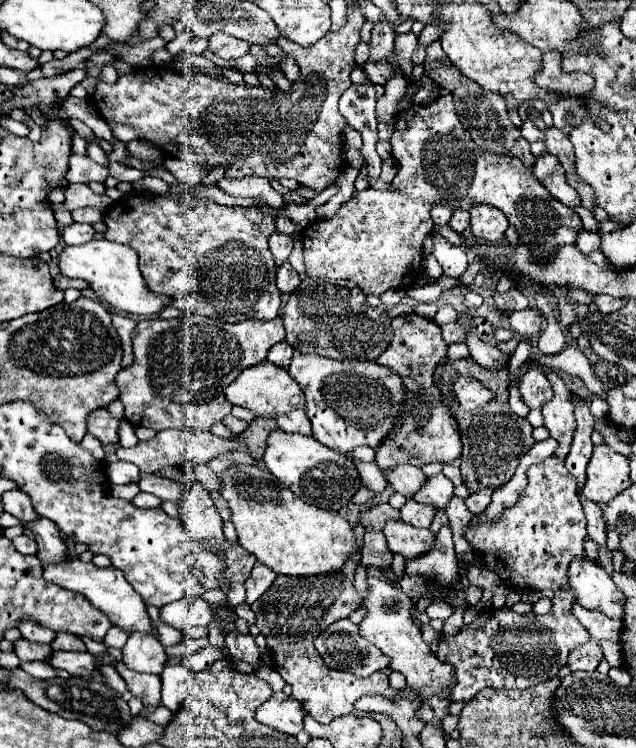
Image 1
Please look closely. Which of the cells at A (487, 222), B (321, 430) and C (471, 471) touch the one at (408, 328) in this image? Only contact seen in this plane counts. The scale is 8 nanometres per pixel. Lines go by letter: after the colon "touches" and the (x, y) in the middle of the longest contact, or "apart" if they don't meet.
A: apart
B: touches (403, 398)
C: touches (459, 430)

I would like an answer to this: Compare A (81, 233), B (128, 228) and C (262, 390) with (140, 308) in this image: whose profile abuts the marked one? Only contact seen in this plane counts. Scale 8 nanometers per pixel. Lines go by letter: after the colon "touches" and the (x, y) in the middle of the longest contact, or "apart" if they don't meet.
A: touches (80, 244)
B: touches (139, 268)
C: apart

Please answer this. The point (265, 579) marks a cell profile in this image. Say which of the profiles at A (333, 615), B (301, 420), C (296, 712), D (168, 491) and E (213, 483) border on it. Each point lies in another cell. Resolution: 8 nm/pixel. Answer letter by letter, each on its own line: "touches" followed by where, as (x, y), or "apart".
A: touches (264, 591)
B: apart
C: apart
D: apart
E: apart

